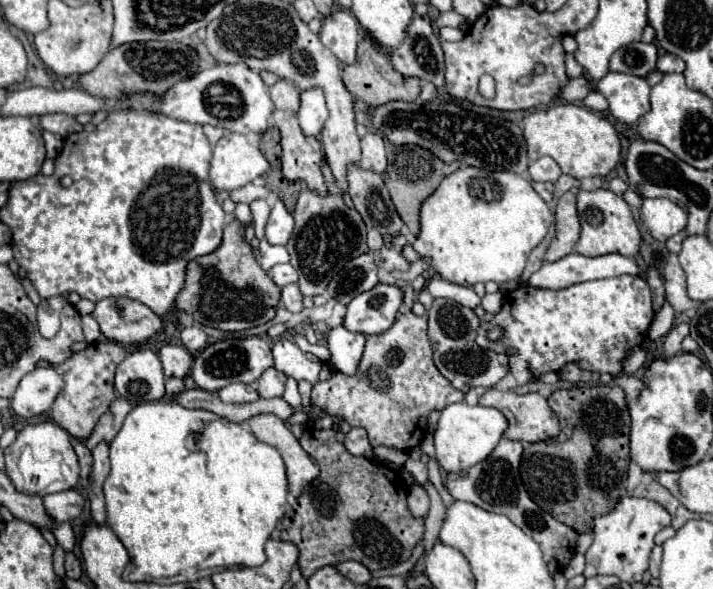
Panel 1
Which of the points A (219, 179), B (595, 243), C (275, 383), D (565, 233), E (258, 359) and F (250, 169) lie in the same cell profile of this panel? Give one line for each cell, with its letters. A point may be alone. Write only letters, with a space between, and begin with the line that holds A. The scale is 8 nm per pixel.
A F
B
C
D
E

